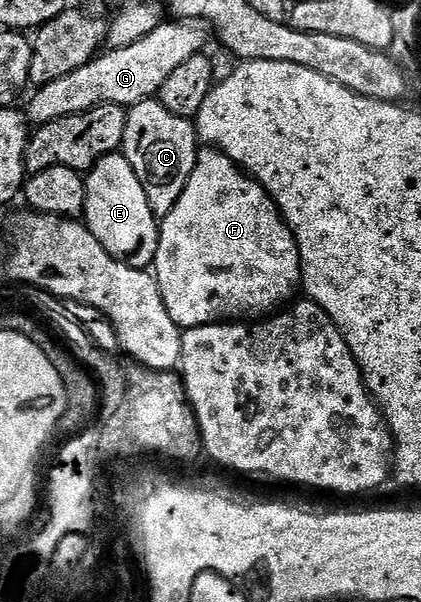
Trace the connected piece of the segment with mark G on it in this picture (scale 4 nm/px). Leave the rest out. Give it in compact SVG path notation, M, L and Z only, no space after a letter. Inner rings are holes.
M165 21L158 29L154 29L154 33L142 37L142 41L134 41L134 45L126 45L126 49L105 50L86 65L82 65L82 69L74 69L66 73L66 77L58 77L54 81L43 84L37 90L40 92L28 103L27 118L33 124L43 125L67 115L77 115L88 111L91 107L100 107L103 103L131 105L159 96L162 81L166 81L166 77L170 77L170 73L174 73L178 65L190 61L190 57L201 54L205 50L204 42L208 39L207 34L209 35L209 32L203 26L192 21Z

